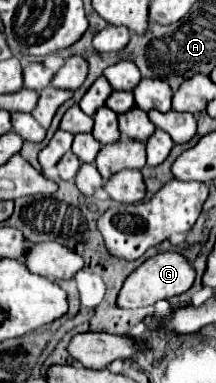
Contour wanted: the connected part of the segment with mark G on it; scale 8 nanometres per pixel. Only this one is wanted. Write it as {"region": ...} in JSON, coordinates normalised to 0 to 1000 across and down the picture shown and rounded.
{"region":[[[769,655],[769,661],[731,661],[694,676],[676,676],[583,734],[574,749],[546,770],[546,802],[574,807],[630,807],[630,802],[685,802],[713,796],[731,781],[787,781],[806,770],[843,770],[852,760],[870,760],[898,739],[907,708],[880,692],[880,681],[815,655]]]}

